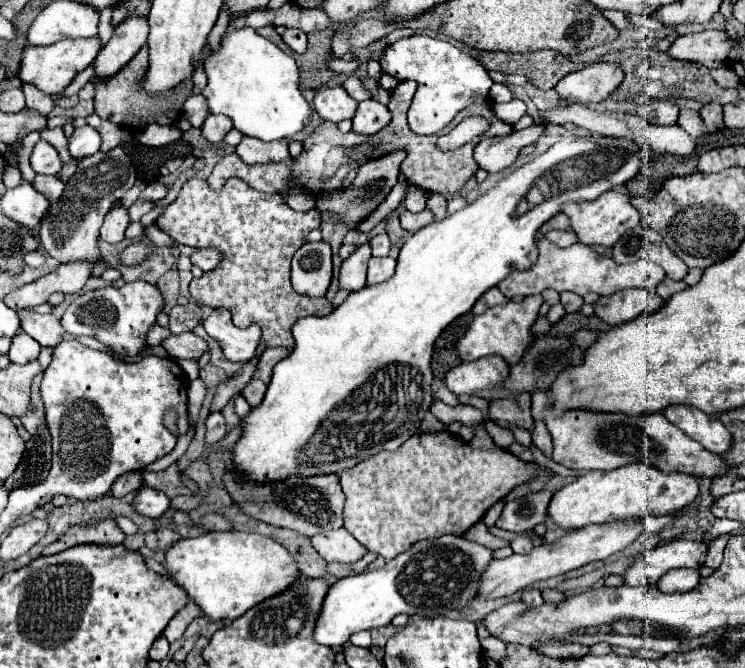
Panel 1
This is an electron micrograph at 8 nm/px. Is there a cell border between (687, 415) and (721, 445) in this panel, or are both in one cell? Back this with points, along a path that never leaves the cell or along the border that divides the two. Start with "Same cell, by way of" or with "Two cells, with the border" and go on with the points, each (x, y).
Same cell, by way of (691, 425), (710, 445)

